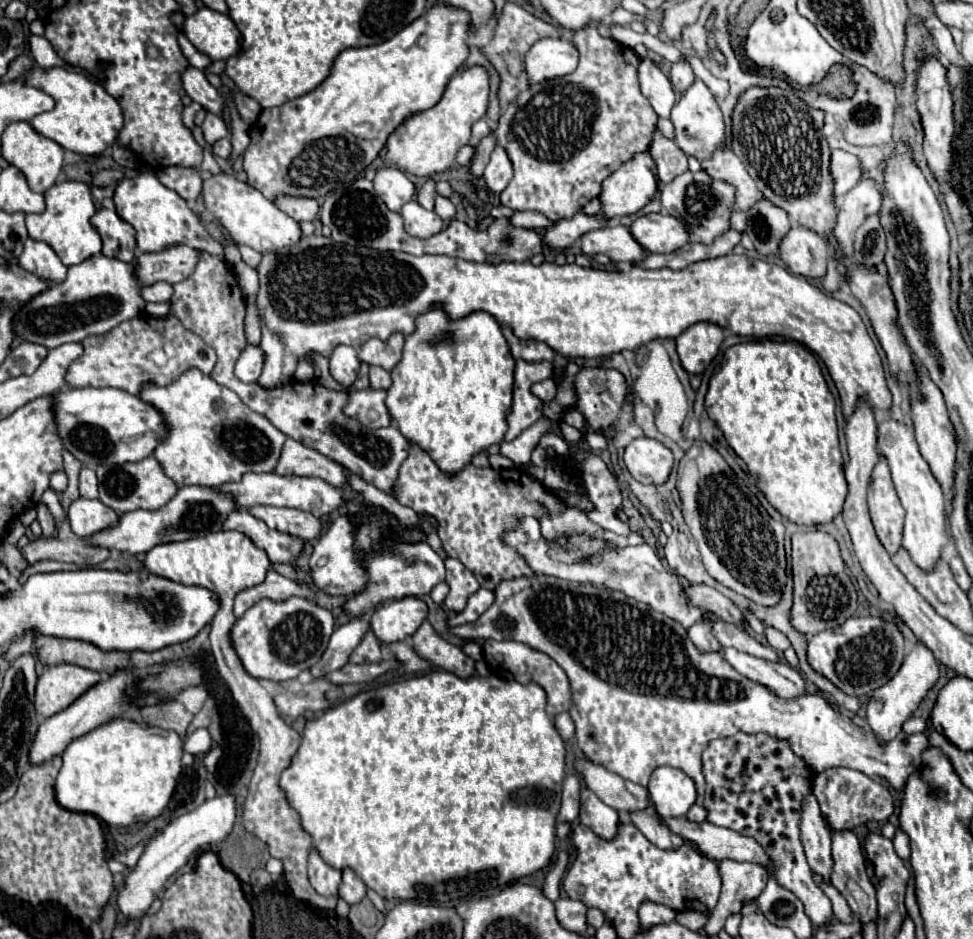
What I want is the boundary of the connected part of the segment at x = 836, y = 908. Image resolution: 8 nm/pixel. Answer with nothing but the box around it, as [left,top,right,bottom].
[812,873,854,923]

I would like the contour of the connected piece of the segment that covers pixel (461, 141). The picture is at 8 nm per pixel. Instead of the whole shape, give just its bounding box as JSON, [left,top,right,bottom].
[386,65,490,177]

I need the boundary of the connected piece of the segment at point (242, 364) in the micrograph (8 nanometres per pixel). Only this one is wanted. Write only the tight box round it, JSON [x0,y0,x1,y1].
[236,343,264,383]

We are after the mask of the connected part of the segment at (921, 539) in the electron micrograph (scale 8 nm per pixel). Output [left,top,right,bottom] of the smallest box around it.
[878,419,948,571]

